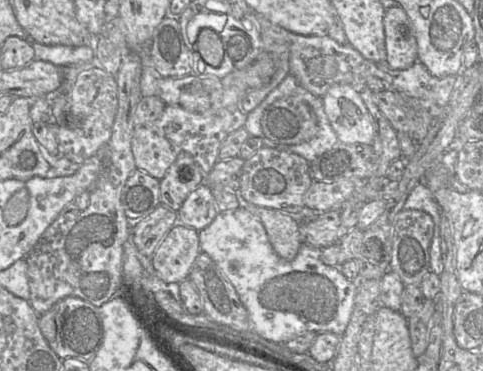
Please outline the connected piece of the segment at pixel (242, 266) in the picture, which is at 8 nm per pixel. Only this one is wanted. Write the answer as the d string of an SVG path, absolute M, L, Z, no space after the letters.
M245 205L235 210L219 212L214 220L199 231L201 252L206 253L223 276L234 286L241 302L248 311L251 329L263 339L274 343L286 343L308 331L332 332L342 336L350 322L357 287L347 279L339 267L328 266L319 258L319 251L303 243L292 261L281 259L273 250L265 227Z

